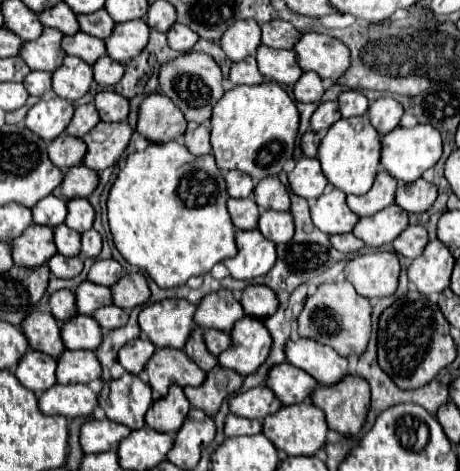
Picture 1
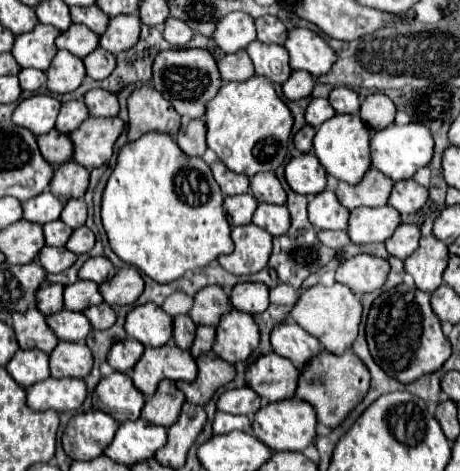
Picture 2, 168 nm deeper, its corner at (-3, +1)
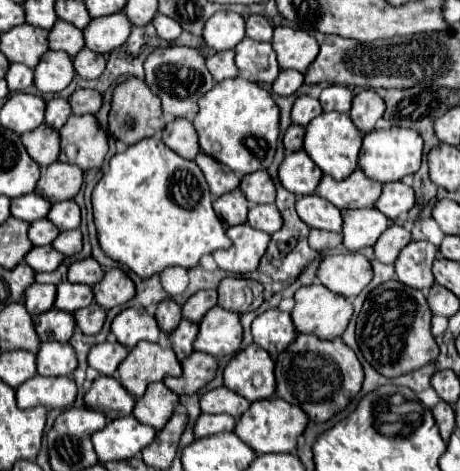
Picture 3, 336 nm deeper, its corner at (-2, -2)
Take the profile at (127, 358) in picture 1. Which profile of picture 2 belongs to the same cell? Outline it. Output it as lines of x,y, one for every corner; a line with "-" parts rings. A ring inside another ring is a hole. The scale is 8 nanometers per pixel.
127,338
117,342
109,354
107,354
107,362
117,370
117,372
131,372
131,368
135,366
135,362
139,362
139,356
143,356
143,344

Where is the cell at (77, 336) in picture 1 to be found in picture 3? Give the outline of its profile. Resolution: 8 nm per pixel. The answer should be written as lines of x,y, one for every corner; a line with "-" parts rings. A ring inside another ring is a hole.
48,309
36,317
36,333
42,341
66,343
74,333
76,321
72,313
62,309

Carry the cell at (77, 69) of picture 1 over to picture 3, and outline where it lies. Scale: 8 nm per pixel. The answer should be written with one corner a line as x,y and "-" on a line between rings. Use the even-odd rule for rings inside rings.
46,51
38,65
34,67
34,85
38,91
56,93
70,85
74,77
72,59
64,51

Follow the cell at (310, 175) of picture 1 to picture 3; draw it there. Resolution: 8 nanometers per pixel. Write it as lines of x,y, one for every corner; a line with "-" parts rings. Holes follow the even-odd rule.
294,151
280,163
278,179
290,193
302,197
316,191
322,179
322,171
316,167
316,163
312,163
306,151

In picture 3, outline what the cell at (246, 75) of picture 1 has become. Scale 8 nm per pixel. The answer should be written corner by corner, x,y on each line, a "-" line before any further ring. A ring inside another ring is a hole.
220,51
206,59
208,71
212,71
214,81
224,81
228,77
238,75
238,67
234,63
234,51

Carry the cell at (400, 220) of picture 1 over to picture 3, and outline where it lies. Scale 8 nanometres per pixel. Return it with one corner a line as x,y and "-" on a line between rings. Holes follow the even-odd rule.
378,209
342,211
342,245
350,251
372,247
386,231
388,219

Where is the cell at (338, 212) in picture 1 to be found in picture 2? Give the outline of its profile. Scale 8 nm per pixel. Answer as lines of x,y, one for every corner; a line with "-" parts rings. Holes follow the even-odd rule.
323,190
309,202
309,222
319,230
347,230
349,210
339,204
335,192

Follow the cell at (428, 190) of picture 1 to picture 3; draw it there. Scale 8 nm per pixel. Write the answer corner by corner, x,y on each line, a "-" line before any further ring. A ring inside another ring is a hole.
394,181
382,185
382,195
378,197
378,203
374,207
382,211
388,219
396,219
400,213
410,211
412,205
414,205
412,187
404,185
402,181

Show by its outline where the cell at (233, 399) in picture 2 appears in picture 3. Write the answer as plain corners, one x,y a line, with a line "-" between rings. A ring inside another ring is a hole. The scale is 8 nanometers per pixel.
218,387
212,391
206,391
200,397
200,409
202,413
226,413
232,417
240,417
246,407
250,407
250,401
240,397
238,393
230,391
228,387

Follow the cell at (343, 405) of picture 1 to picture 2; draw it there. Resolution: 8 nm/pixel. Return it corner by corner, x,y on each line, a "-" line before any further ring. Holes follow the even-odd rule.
323,350
319,356
311,360
309,368
303,368
295,396
301,400
307,400
317,410
317,420
321,424
329,428
337,428
365,398
369,390
369,382
371,382
371,376
367,366
351,350
347,350
343,356
335,356

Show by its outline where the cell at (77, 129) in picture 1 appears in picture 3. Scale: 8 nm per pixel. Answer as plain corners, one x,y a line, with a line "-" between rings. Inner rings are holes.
66,99
46,101
46,119
44,119
46,125
50,125
54,129
60,129
70,115
72,115
72,109
70,109
70,103

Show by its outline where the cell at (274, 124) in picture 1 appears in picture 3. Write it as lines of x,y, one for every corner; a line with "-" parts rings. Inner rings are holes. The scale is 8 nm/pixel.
242,77
224,79
198,99
198,107
198,115
192,123
198,133
200,149
206,155
242,175
270,167
280,133
280,111
266,89

